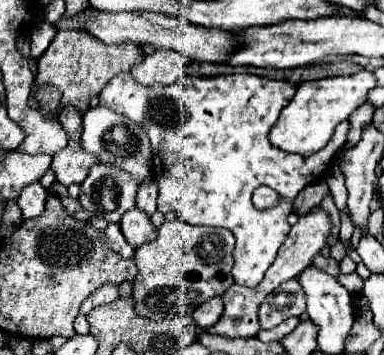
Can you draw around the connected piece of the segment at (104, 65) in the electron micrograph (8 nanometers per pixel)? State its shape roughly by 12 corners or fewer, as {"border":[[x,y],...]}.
{"border":[[57,31],[37,59],[29,107],[81,113],[143,61],[135,43]]}

